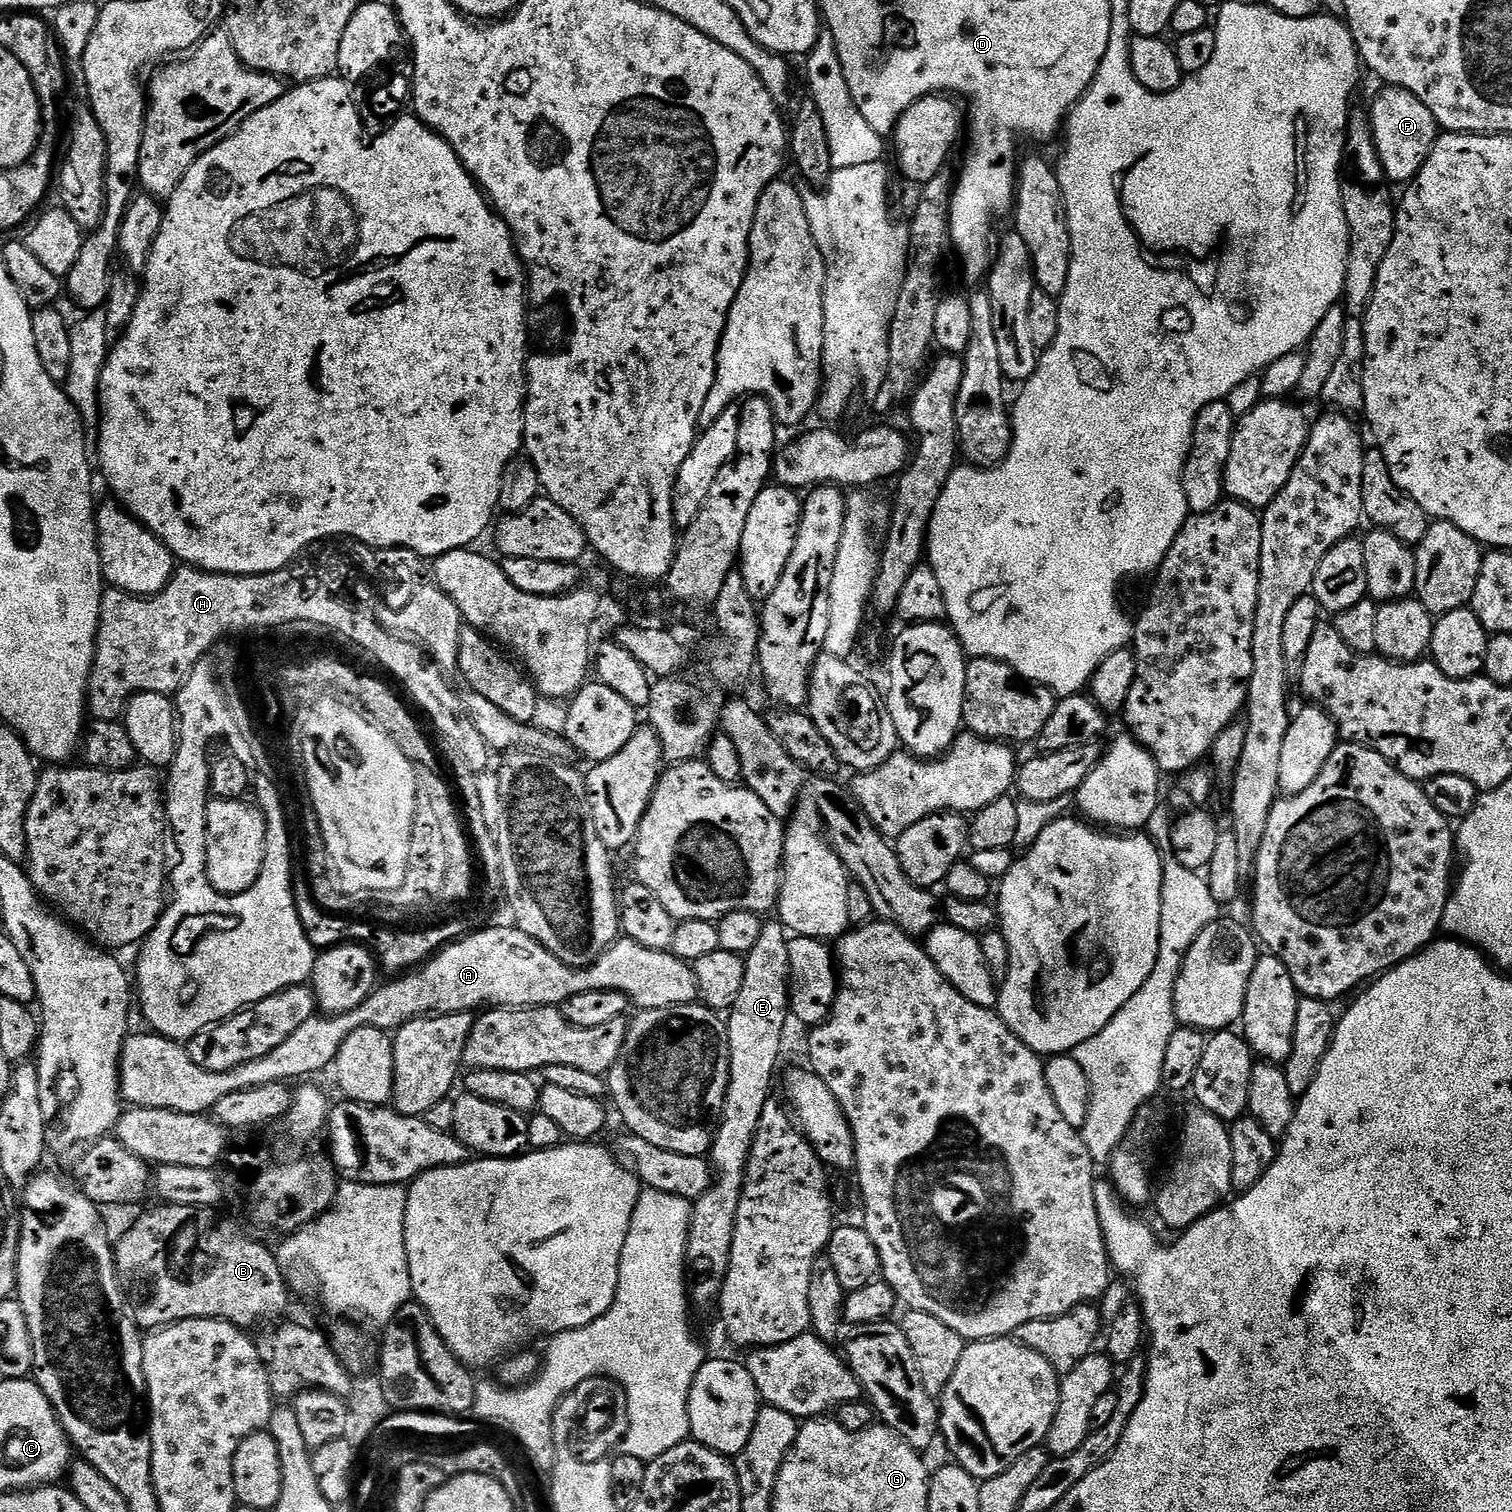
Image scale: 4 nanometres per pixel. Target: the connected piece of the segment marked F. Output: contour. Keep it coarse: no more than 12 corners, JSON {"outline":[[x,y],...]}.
{"outline":[[1381,87],[1372,100],[1384,175],[1415,180],[1438,125],[1410,90]]}

